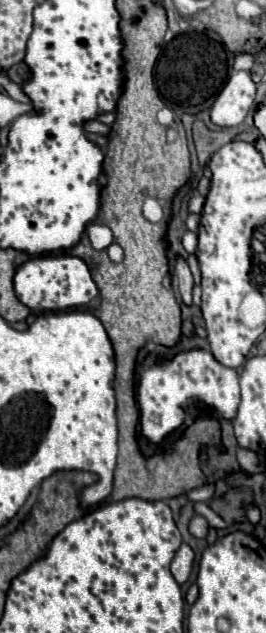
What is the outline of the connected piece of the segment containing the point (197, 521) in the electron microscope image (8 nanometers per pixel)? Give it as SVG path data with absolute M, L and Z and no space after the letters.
M195 514L189 524L189 531L198 539L206 539L209 525L201 515Z

